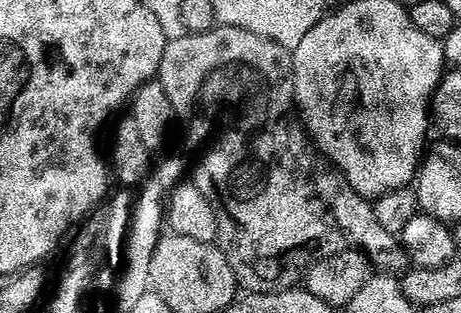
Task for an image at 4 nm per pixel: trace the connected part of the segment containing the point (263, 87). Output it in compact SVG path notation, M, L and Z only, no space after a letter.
M227 24L209 28L206 32L195 32L184 34L175 40L167 40L164 46L164 58L160 58L160 66L156 80L162 84L168 100L171 102L171 110L175 117L182 119L182 140L186 143L186 148L190 151L190 156L194 159L194 176L192 182L204 198L208 198L208 206L212 206L214 215L216 237L216 247L222 254L228 266L233 270L235 277L242 280L266 280L269 276L274 276L278 272L278 259L285 252L294 252L297 248L306 248L309 244L318 244L321 240L343 240L346 244L355 244L358 248L366 251L366 256L375 264L375 269L386 274L398 274L411 267L408 254L402 248L401 239L395 233L384 230L380 222L376 222L373 203L367 197L358 193L351 186L346 177L314 147L309 136L297 123L290 124L286 115L294 104L294 81L290 75L291 53L284 46L280 46L275 40L264 38L260 34L252 34L248 30L233 28Z

